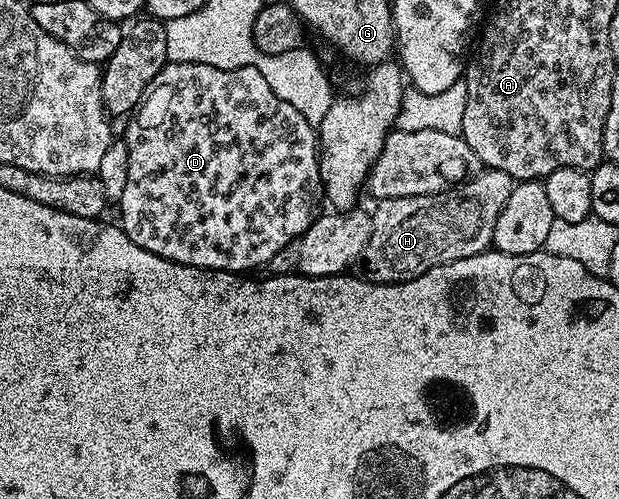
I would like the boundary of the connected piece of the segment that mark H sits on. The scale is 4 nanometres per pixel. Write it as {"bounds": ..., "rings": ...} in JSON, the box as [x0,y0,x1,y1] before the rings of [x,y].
{"bounds":[363,168,515,286],"rings":[[[485,168],[482,169],[481,173],[472,175],[468,182],[463,182],[460,186],[454,186],[452,190],[442,190],[440,194],[432,194],[431,196],[399,196],[398,198],[380,199],[380,201],[376,203],[377,207],[371,210],[373,227],[371,228],[371,236],[367,240],[367,246],[363,255],[363,263],[365,262],[365,270],[363,270],[364,277],[368,278],[370,282],[379,282],[382,286],[389,286],[393,282],[415,280],[419,276],[423,276],[423,272],[427,272],[439,264],[451,264],[455,260],[467,260],[467,256],[482,254],[482,252],[492,247],[495,220],[499,220],[499,212],[503,212],[503,208],[511,196],[514,185],[515,179],[507,176],[507,172]]]}

